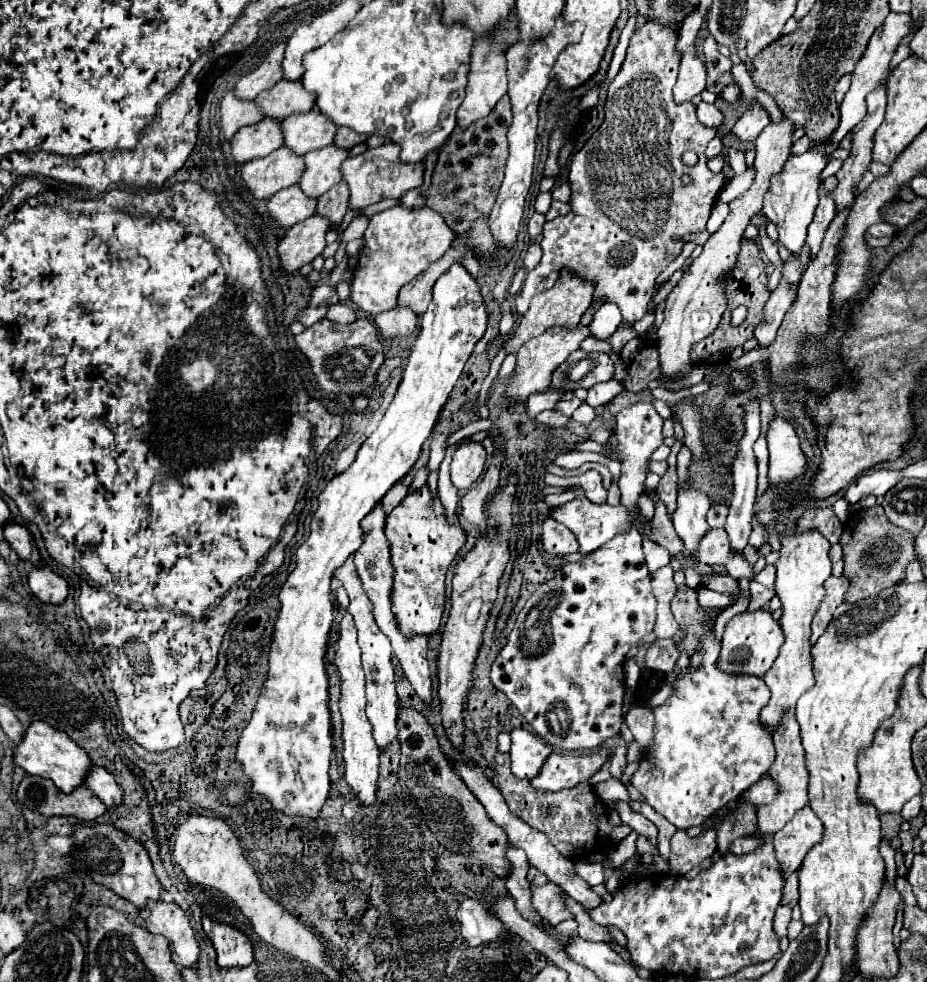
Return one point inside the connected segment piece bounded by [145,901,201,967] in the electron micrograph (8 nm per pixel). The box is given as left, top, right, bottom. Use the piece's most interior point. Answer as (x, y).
(166, 919)

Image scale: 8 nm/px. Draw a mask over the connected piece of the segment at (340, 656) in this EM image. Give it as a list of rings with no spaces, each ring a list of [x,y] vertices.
[[[347,613],[341,621],[341,637],[337,641],[335,665],[341,673],[341,717],[343,717],[343,761],[345,761],[345,779],[351,785],[353,793],[363,805],[371,805],[375,801],[377,777],[379,777],[379,747],[375,747],[375,739],[371,733],[371,723],[365,715],[365,675],[361,667],[361,651],[357,645],[357,631],[353,625],[353,617]]]

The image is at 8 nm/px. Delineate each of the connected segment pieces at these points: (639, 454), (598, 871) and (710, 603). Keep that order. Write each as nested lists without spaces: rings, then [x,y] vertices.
[[[649,403],[631,405],[619,411],[615,417],[615,437],[617,437],[617,453],[621,463],[621,477],[619,477],[619,489],[621,489],[621,503],[625,507],[637,507],[639,497],[645,491],[645,477],[649,473],[649,461],[657,447],[663,445],[663,419]]]
[[[579,859],[575,863],[575,871],[593,887],[605,883],[605,871],[603,871],[601,863],[585,863],[583,859]]]
[[[702,583],[697,587],[698,602],[703,607],[719,607],[726,608],[731,605],[729,599],[725,599],[725,593],[719,593],[719,591],[713,591],[713,589],[707,589],[705,583]]]

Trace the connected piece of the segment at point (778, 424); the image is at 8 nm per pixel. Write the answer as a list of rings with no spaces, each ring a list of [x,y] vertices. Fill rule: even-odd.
[[[773,419],[767,433],[769,445],[769,481],[773,487],[803,477],[805,455],[799,447],[799,437],[791,423]]]

